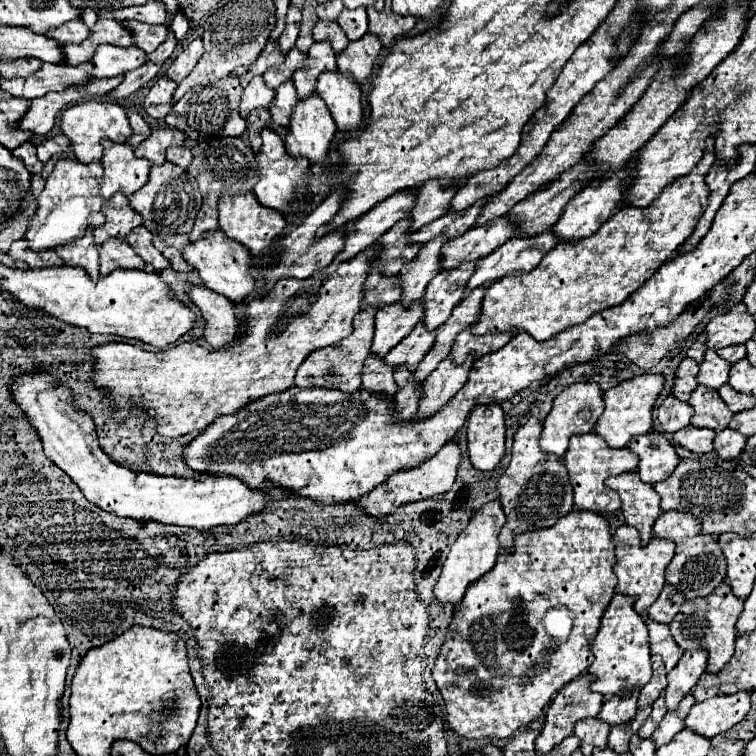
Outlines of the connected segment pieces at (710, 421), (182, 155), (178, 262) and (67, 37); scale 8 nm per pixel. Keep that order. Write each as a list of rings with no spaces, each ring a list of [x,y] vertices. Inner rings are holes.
[[[699,385],[689,399],[689,405],[695,409],[691,425],[707,427],[713,431],[723,431],[725,427],[729,427],[733,413],[729,411],[729,407],[723,403],[715,389],[711,391],[709,387]]]
[[[169,147],[167,149],[167,161],[175,163],[175,165],[179,165],[183,169],[189,167],[191,159],[193,159],[193,155],[191,155],[191,151],[187,147]]]
[[[167,247],[167,249],[163,251],[163,255],[169,259],[169,263],[171,263],[171,267],[173,267],[175,271],[191,271],[191,269],[193,269],[193,267],[183,259],[181,251],[175,249],[175,247]]]
[[[75,19],[69,23],[63,23],[61,27],[53,27],[49,31],[45,31],[49,39],[55,39],[59,43],[81,43],[83,39],[87,39],[89,35],[89,27],[83,25],[83,21]]]

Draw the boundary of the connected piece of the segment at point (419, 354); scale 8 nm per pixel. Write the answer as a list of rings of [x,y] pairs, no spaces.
[[[419,321],[417,327],[397,347],[393,347],[383,357],[383,363],[389,367],[403,367],[405,365],[411,373],[415,373],[415,367],[427,355],[427,351],[431,349],[433,343],[435,343],[435,333],[427,331],[423,327],[423,321]]]

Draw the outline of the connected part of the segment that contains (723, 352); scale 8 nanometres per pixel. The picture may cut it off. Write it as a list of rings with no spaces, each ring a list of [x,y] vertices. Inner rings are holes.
[[[735,345],[735,347],[719,349],[719,351],[717,351],[717,355],[719,355],[719,357],[723,357],[725,361],[729,361],[729,363],[733,365],[733,363],[741,361],[741,359],[747,355],[747,349],[745,349],[745,345]]]

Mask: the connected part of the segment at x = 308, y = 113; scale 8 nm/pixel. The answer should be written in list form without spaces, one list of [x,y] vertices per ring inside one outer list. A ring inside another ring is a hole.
[[[313,93],[295,105],[289,121],[289,131],[285,135],[285,147],[291,157],[305,157],[313,163],[325,161],[329,145],[335,137],[335,121],[323,103],[323,99]]]

